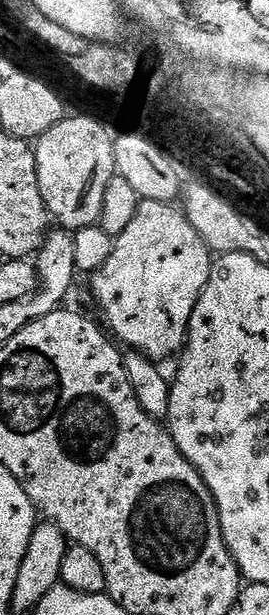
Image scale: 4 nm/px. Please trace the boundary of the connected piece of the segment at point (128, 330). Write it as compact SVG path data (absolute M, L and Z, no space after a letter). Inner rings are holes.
M141 200L128 229L116 236L112 257L89 276L94 303L109 334L153 361L177 356L185 348L190 318L204 285L208 285L212 266L210 248L176 208Z

